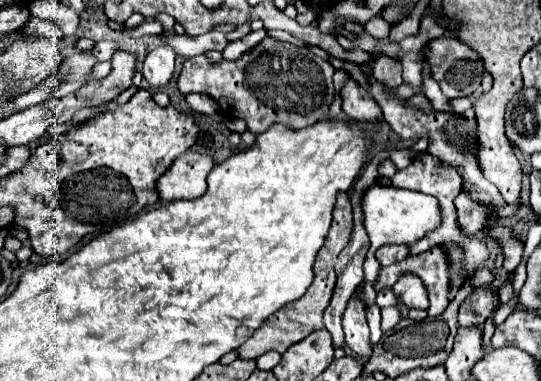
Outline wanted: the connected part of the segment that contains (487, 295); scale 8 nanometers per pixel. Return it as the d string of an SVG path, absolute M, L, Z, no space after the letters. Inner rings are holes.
M478 286L460 306L458 324L464 328L472 328L472 324L484 324L496 308L500 308L500 296L496 286Z

